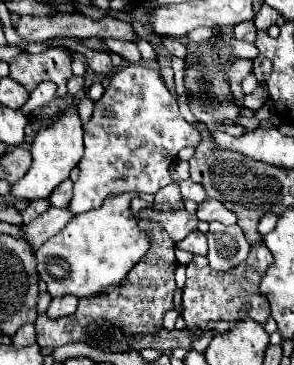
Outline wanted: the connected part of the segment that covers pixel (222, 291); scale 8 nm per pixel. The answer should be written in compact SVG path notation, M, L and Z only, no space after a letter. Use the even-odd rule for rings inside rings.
M257 244L251 248L251 256L247 258L247 264L239 264L239 268L231 268L231 272L213 272L207 264L205 256L193 256L193 260L187 264L187 282L183 290L183 302L181 302L181 316L185 324L203 328L209 322L235 322L243 316L251 316L253 320L259 320L261 324L269 318L269 300L265 294L259 292L261 278L269 264L273 262L273 254L265 244Z

